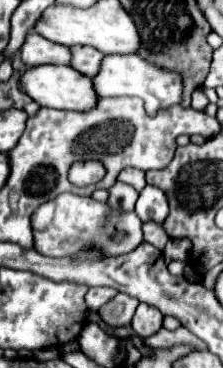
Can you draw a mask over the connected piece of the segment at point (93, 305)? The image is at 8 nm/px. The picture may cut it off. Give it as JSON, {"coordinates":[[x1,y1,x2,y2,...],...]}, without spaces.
{"coordinates":[[101,286,101,288,89,288,87,292,87,306,97,312,103,304,107,304,113,296,117,296,119,292,115,288,107,288,107,286]]}

